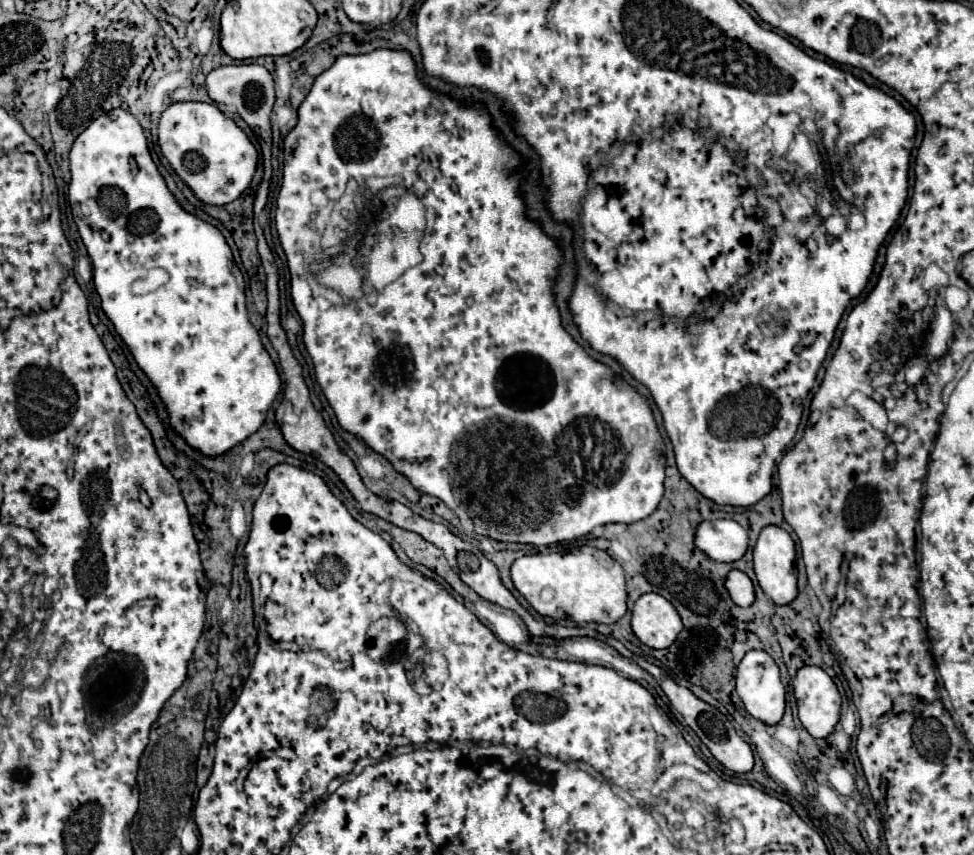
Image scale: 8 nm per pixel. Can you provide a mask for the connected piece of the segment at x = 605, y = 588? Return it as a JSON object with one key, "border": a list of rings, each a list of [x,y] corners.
{"border":[[[583,545],[569,551],[521,556],[511,566],[511,580],[525,600],[547,618],[569,618],[577,624],[615,624],[627,612],[623,568],[603,550]]]}

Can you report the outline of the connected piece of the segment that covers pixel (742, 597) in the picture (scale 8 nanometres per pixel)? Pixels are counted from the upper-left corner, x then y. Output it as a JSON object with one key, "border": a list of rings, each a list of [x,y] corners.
{"border":[[[731,570],[727,574],[727,582],[725,582],[729,594],[731,594],[731,600],[737,604],[737,606],[751,606],[753,604],[753,598],[755,598],[755,592],[753,592],[753,582],[749,580],[749,576],[741,570]]]}

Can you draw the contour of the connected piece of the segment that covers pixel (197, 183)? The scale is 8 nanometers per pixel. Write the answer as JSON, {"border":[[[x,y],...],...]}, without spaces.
{"border":[[[177,102],[171,104],[159,120],[157,142],[177,172],[177,176],[193,190],[193,194],[209,206],[225,206],[239,198],[257,168],[257,150],[247,134],[227,118],[215,104]]]}

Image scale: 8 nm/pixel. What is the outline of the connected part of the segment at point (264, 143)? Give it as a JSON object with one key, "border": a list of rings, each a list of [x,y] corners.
{"border":[[[237,63],[233,65],[219,66],[207,74],[207,92],[213,102],[229,104],[237,108],[237,114],[253,128],[259,132],[264,175],[257,189],[254,201],[254,214],[261,213],[267,203],[269,186],[273,174],[271,164],[272,128],[271,116],[273,102],[275,102],[275,88],[273,88],[273,78],[271,74],[257,64]]]}

